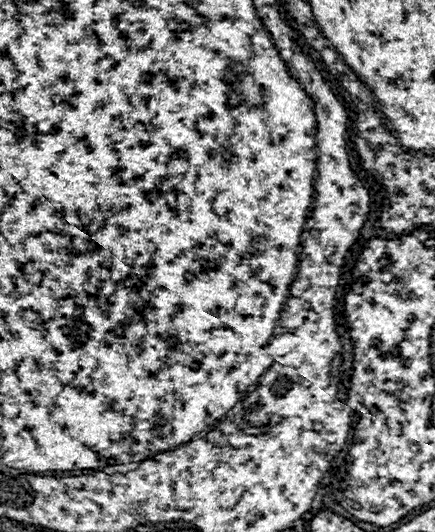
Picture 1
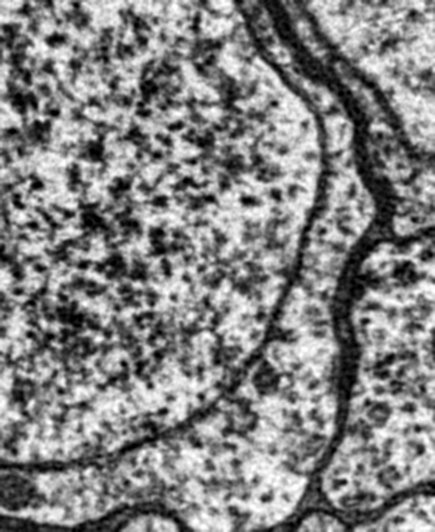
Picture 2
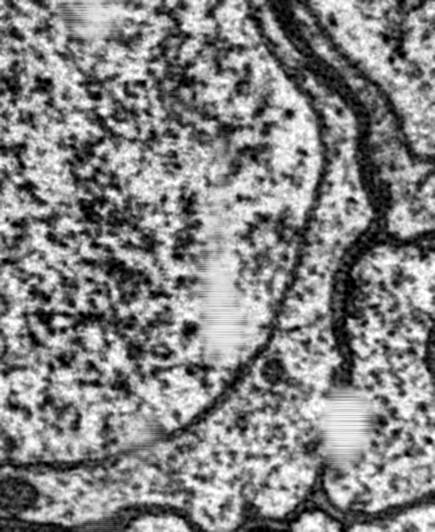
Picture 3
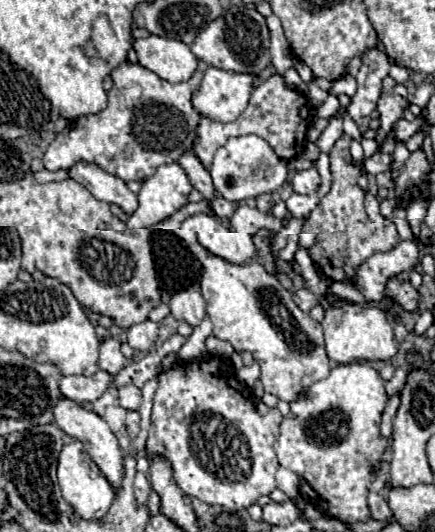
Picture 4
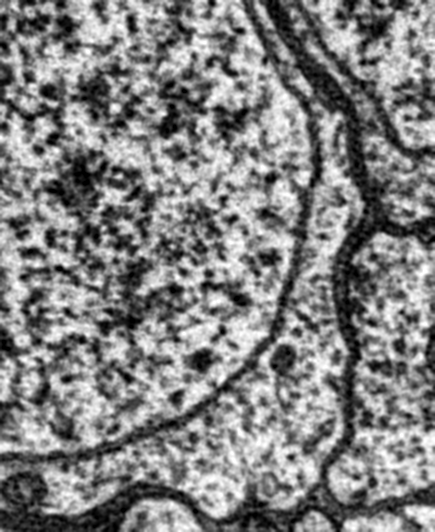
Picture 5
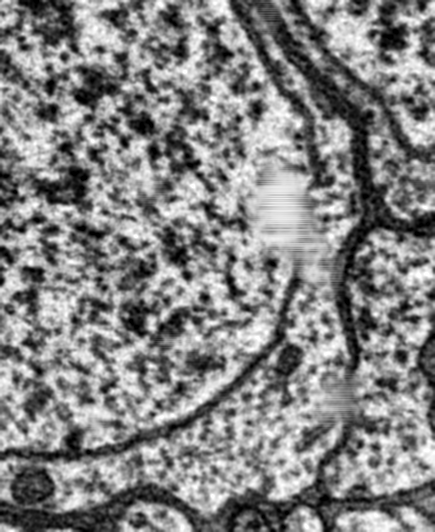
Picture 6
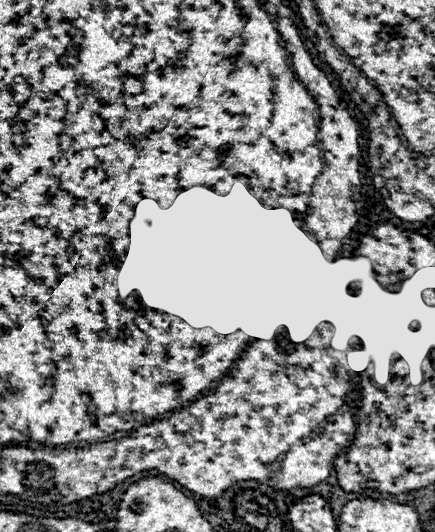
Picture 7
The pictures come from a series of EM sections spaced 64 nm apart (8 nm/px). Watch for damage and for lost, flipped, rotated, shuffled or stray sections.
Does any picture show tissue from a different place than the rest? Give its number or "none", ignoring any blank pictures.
4

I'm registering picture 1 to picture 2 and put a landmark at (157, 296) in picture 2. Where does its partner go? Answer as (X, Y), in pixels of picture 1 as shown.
(162, 304)

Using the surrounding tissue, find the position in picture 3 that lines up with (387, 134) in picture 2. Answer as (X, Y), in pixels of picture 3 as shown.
(391, 136)

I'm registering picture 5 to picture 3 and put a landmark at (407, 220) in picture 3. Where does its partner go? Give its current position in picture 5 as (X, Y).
(404, 211)

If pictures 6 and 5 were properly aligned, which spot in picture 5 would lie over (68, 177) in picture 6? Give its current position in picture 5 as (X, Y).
(71, 177)

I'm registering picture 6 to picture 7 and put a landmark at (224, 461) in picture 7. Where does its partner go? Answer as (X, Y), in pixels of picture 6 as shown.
(216, 474)

